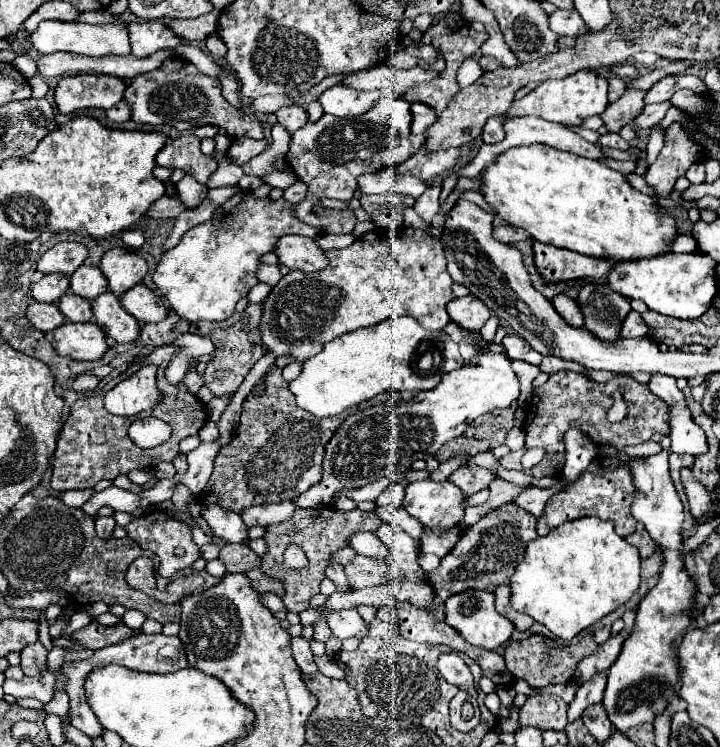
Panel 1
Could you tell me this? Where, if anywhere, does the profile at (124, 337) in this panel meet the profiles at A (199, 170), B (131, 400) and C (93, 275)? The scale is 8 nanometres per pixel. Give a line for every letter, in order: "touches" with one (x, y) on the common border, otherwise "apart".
A: apart
B: apart
C: touches (99, 294)

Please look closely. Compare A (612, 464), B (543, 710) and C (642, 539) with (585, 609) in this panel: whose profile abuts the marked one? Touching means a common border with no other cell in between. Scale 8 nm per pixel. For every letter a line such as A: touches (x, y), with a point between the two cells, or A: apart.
A: touches (587, 516)
B: apart
C: touches (634, 546)

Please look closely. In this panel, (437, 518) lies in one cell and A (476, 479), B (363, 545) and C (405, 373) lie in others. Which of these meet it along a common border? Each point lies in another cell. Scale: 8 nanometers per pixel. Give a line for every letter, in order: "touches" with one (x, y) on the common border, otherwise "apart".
A: touches (458, 487)
B: apart
C: apart

